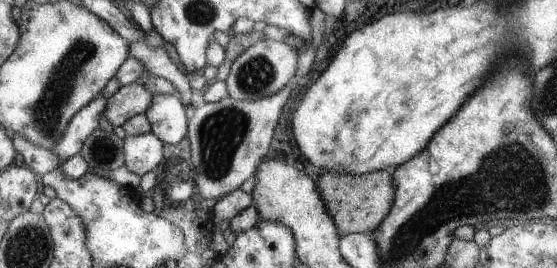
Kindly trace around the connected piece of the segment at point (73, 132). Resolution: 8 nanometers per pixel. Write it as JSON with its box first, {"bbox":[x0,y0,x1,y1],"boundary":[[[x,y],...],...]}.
{"bbox":[51,91,107,165],"boundary":[[[101,91],[98,96],[92,98],[83,109],[80,109],[74,117],[71,118],[70,124],[64,130],[64,136],[60,138],[60,142],[56,142],[56,146],[51,148],[54,154],[58,156],[60,165],[65,160],[78,154],[83,147],[84,142],[94,130],[100,128],[100,119],[106,108],[107,100]]]}

